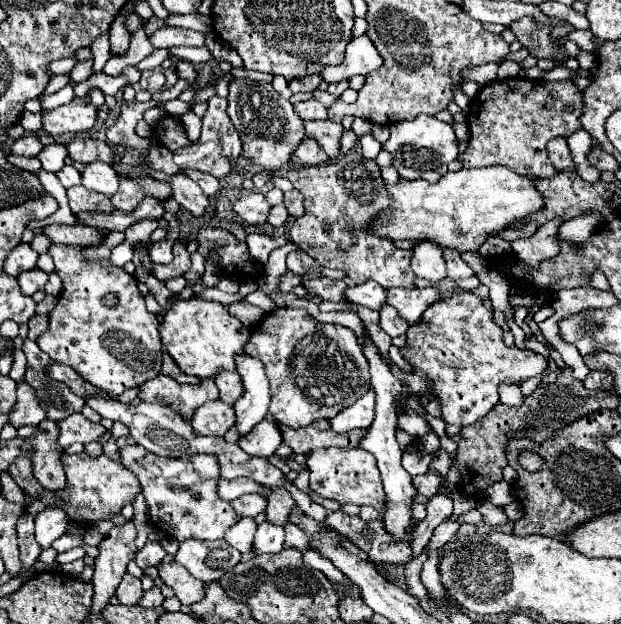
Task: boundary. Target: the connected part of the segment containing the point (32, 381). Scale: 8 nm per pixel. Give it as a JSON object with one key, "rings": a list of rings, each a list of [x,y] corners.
{"rings":[[[20,333],[24,339],[22,351],[28,359],[28,369],[24,381],[34,389],[36,397],[40,399],[40,407],[46,411],[46,417],[52,421],[60,421],[74,411],[80,411],[84,399],[70,391],[70,387],[62,381],[56,381],[48,375],[48,367],[54,365],[50,355],[46,355],[38,343],[30,341],[26,333]]]}

